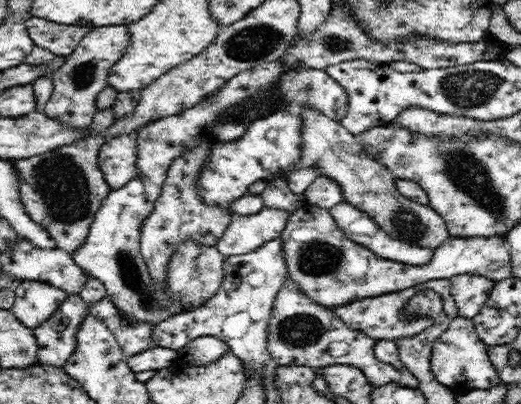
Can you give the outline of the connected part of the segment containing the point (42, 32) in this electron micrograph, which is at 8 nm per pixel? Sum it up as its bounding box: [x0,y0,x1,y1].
[24,16,94,57]

